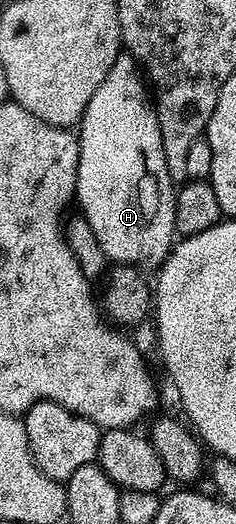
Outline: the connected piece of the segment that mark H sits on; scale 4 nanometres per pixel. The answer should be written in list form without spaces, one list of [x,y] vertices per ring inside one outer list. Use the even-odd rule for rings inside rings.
[[[120,56],[112,64],[108,76],[104,76],[104,84],[100,84],[92,100],[88,100],[88,108],[82,113],[80,129],[76,134],[78,140],[76,206],[82,217],[88,220],[100,248],[111,263],[135,268],[143,268],[142,266],[158,268],[166,261],[167,254],[176,242],[174,228],[176,186],[168,176],[168,164],[164,164],[164,148],[155,103],[147,87],[145,85],[142,87],[141,82],[144,82],[144,78],[138,63],[129,56]]]

